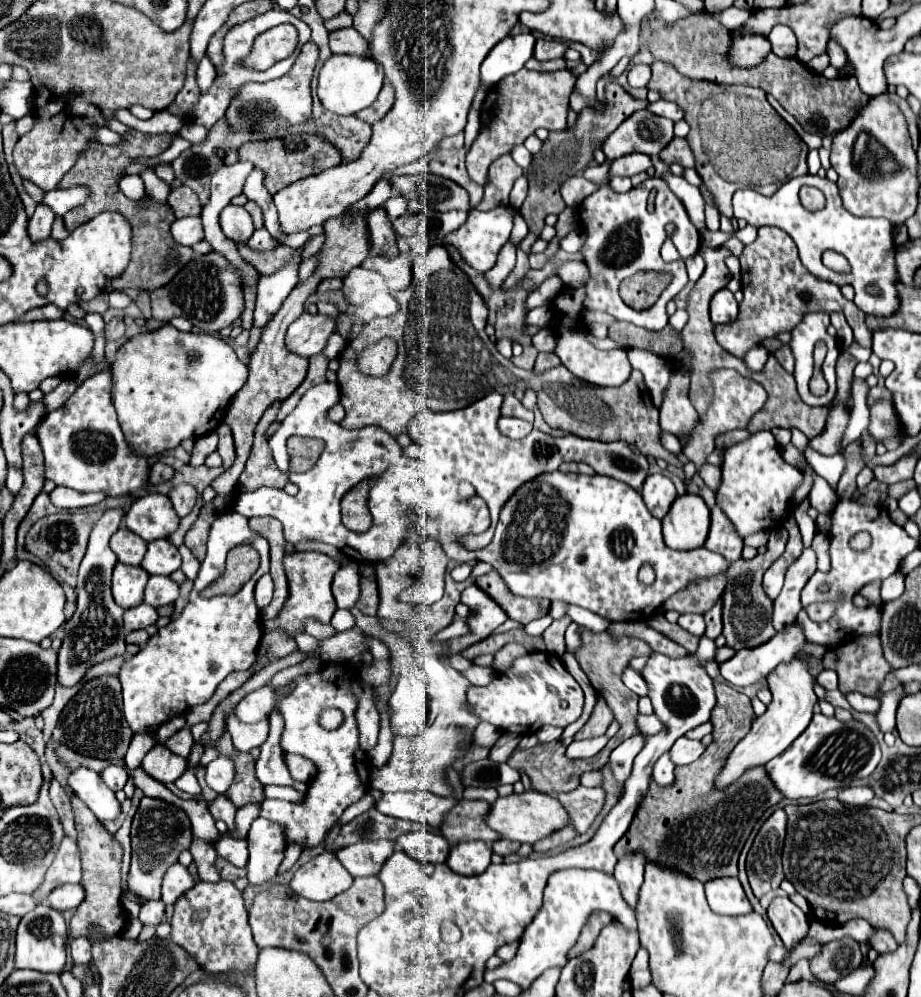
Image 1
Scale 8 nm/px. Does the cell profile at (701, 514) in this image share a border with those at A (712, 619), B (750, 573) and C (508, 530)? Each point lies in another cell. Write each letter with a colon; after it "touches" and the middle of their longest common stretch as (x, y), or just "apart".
A: apart
B: apart
C: touches (675, 548)

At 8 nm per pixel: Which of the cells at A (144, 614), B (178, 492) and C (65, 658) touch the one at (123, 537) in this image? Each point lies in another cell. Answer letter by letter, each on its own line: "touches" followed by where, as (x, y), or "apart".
A: apart
B: apart
C: touches (110, 545)

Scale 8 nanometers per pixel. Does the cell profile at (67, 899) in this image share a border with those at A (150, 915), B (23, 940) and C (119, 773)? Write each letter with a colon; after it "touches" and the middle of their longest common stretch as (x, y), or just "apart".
A: apart
B: touches (52, 907)
C: apart

